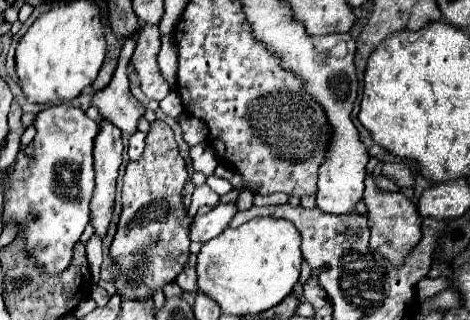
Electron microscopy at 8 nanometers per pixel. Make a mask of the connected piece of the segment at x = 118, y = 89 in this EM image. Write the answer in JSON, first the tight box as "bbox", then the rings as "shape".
{"bbox":[92,24,146,136],"shape":[[[142,24],[132,36],[124,38],[118,68],[116,68],[110,84],[106,88],[94,92],[94,96],[92,96],[92,106],[96,106],[98,112],[104,118],[108,118],[110,122],[114,122],[126,136],[132,136],[136,132],[136,122],[144,114],[144,106],[132,96],[130,86],[128,86],[128,62],[134,54],[136,40],[138,40],[140,32],[144,30],[144,26],[146,24]]]}

